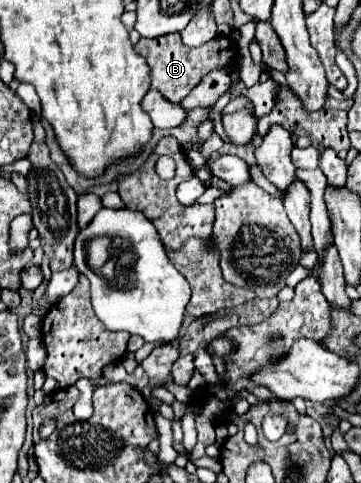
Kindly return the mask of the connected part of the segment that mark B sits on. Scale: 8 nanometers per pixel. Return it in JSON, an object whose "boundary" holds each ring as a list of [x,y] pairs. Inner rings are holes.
{"boundary":[[[172,33],[160,39],[140,39],[134,49],[148,61],[152,69],[152,89],[160,91],[164,99],[168,99],[170,103],[180,103],[210,71],[220,69],[230,73],[236,67],[236,59],[240,57],[238,45],[230,35],[218,35],[202,47],[192,49],[182,43],[178,33]]]}

